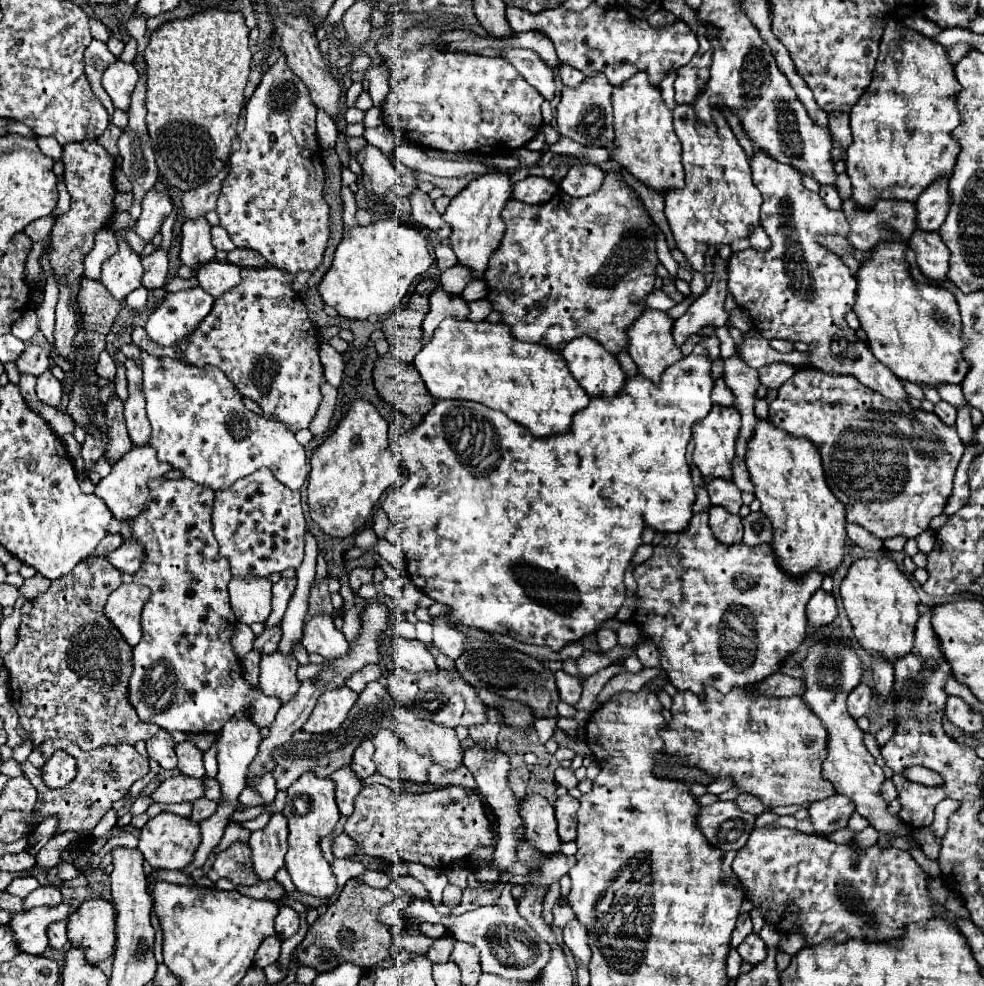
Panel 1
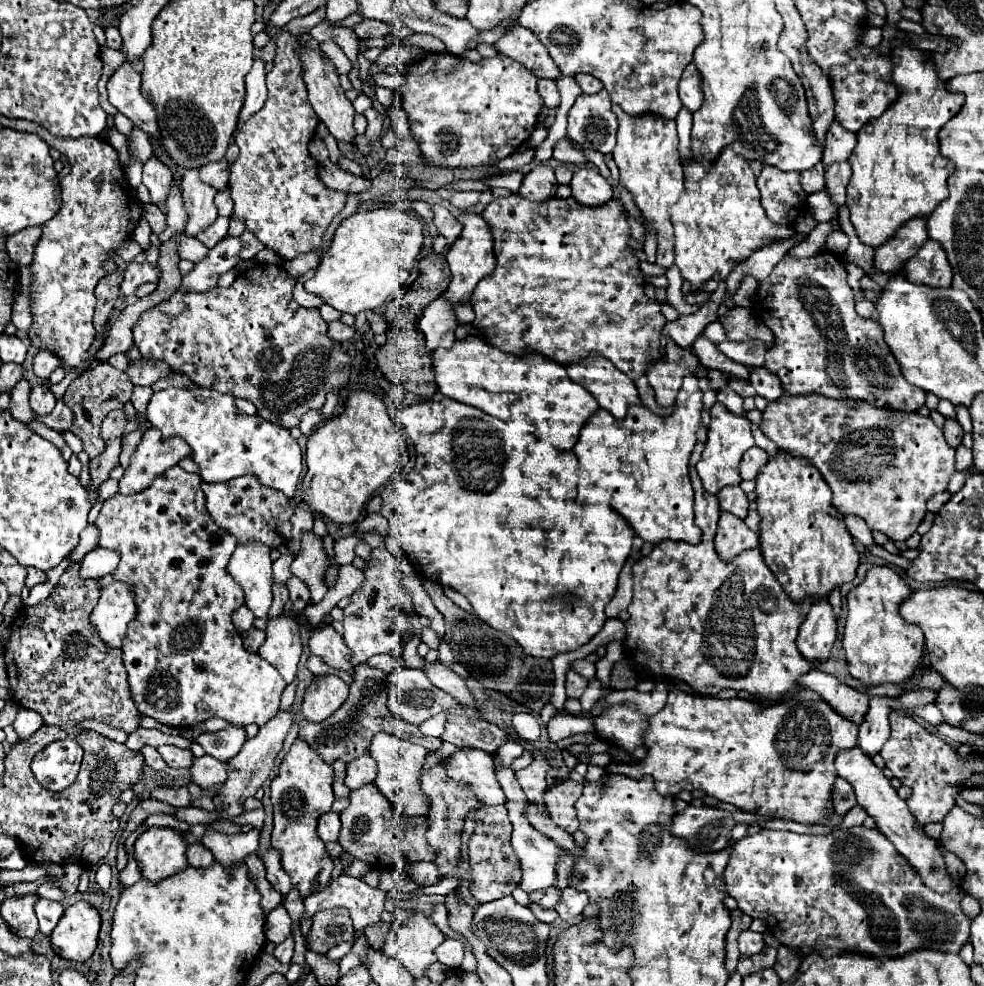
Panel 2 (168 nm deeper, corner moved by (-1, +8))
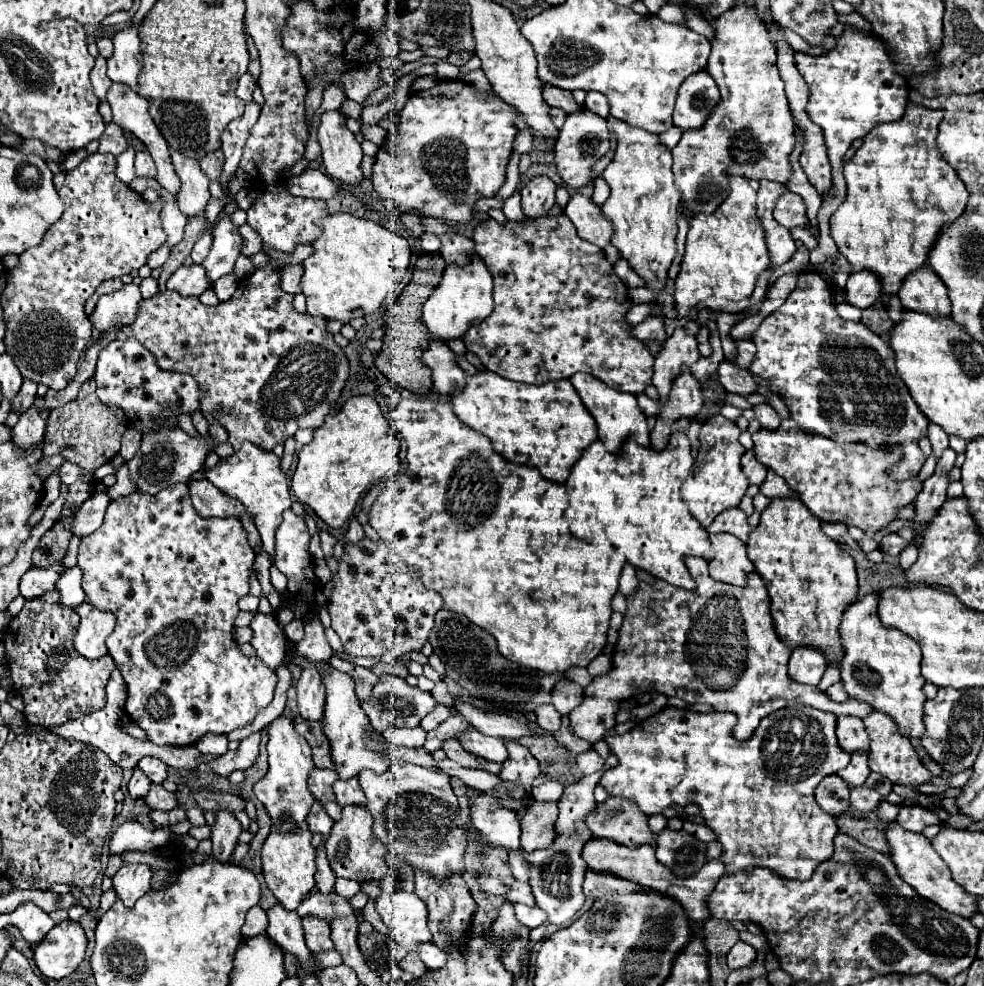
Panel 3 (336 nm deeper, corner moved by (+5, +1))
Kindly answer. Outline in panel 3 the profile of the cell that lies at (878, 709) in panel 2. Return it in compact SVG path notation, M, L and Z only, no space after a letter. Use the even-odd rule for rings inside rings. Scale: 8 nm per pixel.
M855 752L849 766L845 770L839 770L839 776L849 784L849 788L853 788L865 784L869 772L869 752Z

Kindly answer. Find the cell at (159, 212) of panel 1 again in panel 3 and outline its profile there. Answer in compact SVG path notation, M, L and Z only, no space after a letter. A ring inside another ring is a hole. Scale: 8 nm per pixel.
M137 152L135 156L135 174L139 178L155 178L157 176L157 166L153 158L147 152Z

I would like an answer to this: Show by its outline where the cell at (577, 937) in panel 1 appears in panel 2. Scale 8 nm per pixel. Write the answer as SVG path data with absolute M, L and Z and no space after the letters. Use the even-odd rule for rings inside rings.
M571 885L563 887L561 895L563 895L563 899L561 899L559 907L555 907L555 911L559 913L559 917L563 921L569 921L569 919L581 915L585 905L587 905L587 901L589 901L585 891L575 891L575 887L571 887Z

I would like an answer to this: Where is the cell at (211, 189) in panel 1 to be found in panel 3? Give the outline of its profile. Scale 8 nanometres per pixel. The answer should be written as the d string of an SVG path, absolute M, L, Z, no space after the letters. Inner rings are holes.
M215 150L213 154L205 156L201 160L201 170L207 174L209 180L221 180L221 174L223 174L223 152L221 150Z

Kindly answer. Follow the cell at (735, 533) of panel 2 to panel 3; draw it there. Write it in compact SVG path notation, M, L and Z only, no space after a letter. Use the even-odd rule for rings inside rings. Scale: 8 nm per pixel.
M711 534L711 546L715 550L713 560L709 560L709 574L713 580L743 586L749 572L753 572L753 562L747 558L745 542L733 534Z

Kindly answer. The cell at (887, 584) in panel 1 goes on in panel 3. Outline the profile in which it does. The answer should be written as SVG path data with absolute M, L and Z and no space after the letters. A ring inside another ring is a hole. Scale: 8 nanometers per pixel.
M877 592L867 594L861 602L853 602L841 618L839 634L843 642L843 658L841 658L841 682L845 684L845 690L851 698L861 700L871 704L875 710L889 714L897 726L901 728L901 734L907 734L909 738L917 736L921 738L925 734L925 724L923 724L923 706L925 706L925 694L921 692L925 678L921 676L921 650L919 644L903 634L897 628L885 628L877 616L877 606L879 606L879 596Z

